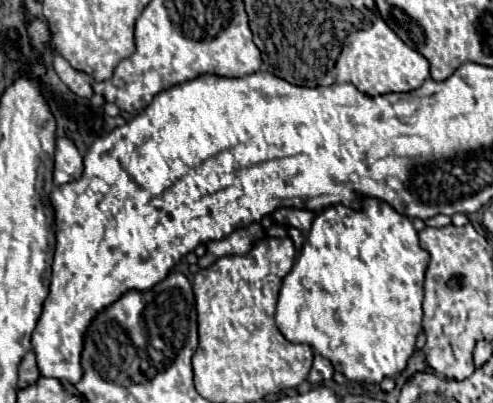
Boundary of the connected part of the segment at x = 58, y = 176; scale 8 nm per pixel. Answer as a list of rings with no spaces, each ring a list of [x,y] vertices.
[[[57,138],[55,148],[55,170],[53,170],[53,184],[61,186],[73,182],[83,172],[83,158],[75,144],[67,138]]]

